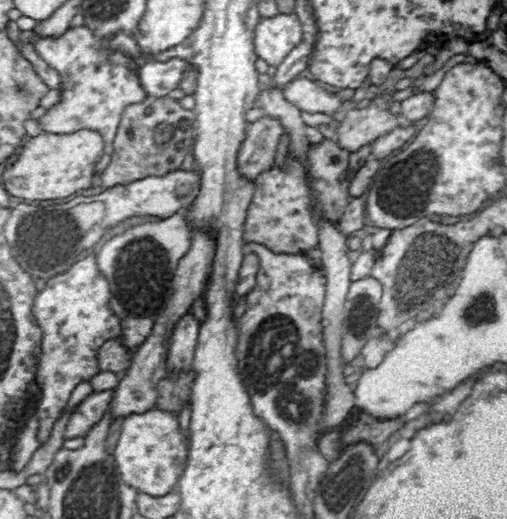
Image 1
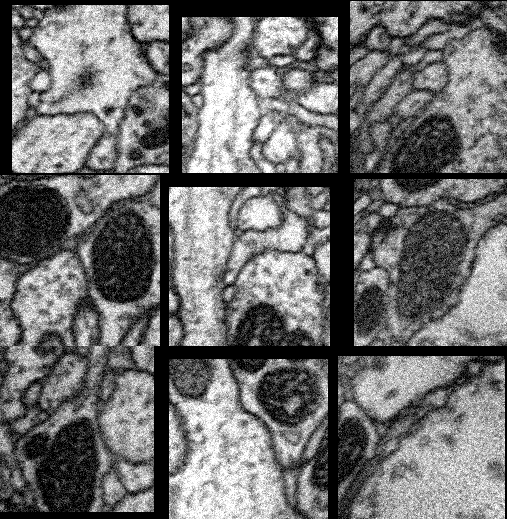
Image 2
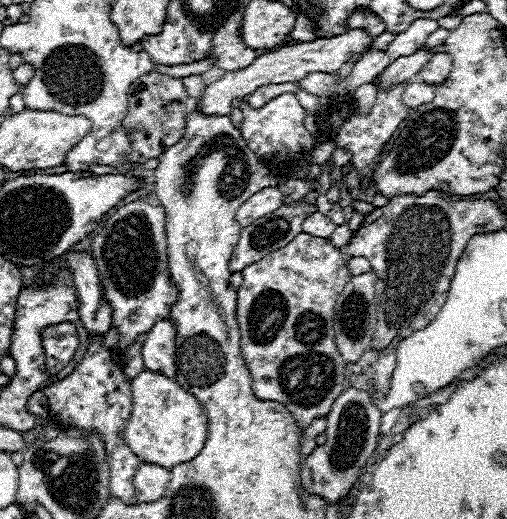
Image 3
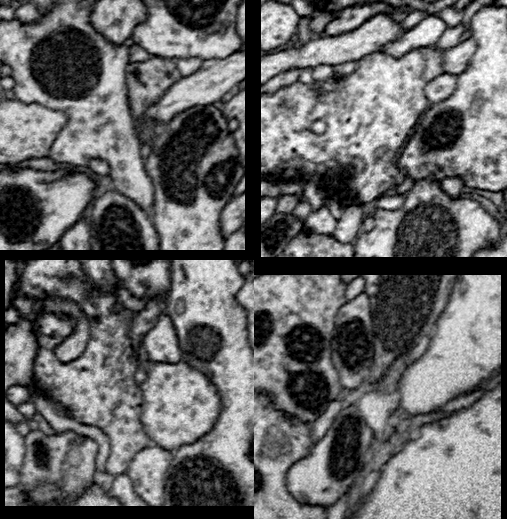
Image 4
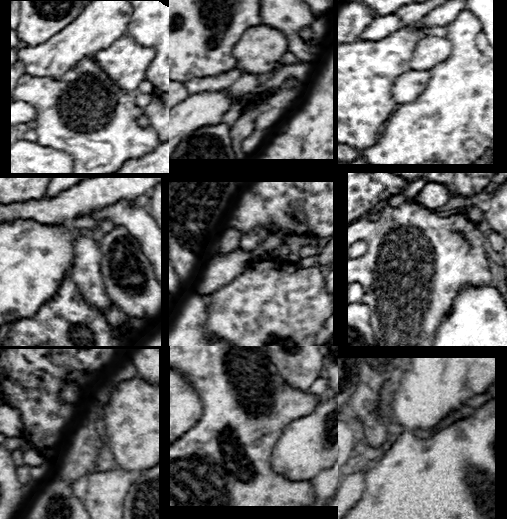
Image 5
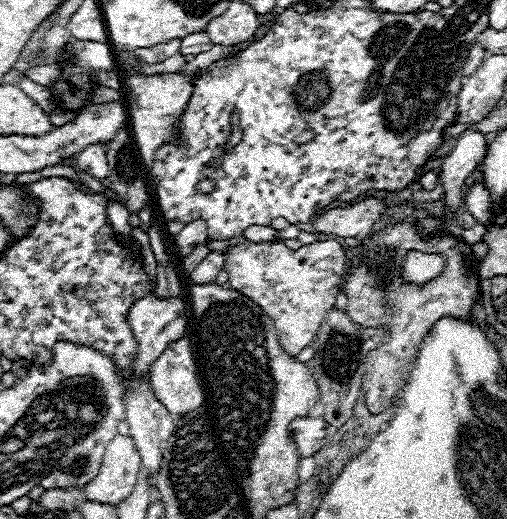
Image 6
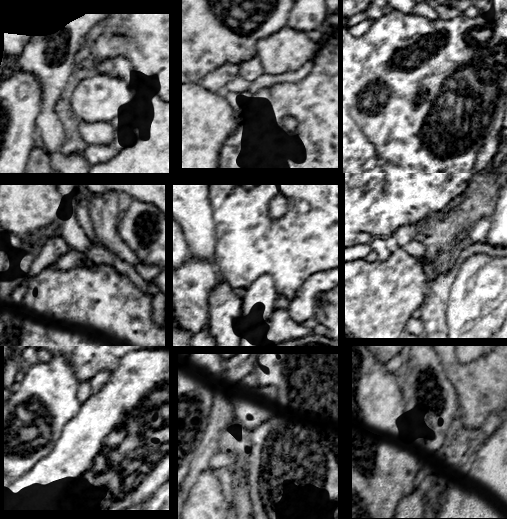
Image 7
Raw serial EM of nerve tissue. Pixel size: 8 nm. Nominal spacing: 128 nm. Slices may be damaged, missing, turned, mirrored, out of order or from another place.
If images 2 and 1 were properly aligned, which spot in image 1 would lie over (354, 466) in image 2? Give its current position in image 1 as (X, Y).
(363, 477)

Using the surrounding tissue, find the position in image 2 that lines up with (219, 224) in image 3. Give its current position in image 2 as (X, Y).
(211, 237)

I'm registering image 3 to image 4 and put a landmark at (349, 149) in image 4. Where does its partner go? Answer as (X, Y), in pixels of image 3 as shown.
(342, 152)

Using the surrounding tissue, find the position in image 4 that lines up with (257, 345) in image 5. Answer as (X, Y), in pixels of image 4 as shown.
(283, 341)

